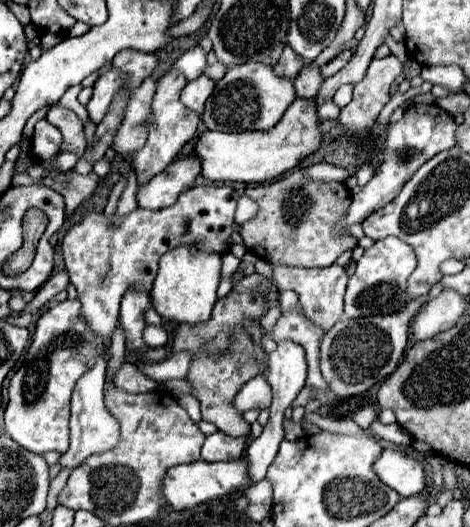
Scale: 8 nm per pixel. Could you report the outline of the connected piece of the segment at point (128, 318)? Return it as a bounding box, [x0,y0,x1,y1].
[120,290,150,352]

